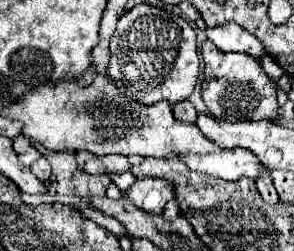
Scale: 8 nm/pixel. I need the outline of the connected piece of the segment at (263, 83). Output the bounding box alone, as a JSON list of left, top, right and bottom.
[202,41,278,119]

